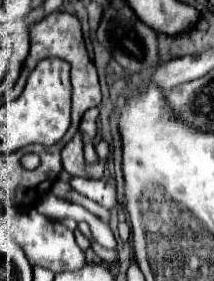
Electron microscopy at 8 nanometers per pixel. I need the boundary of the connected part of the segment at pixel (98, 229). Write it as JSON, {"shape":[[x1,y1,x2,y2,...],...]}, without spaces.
{"shape":[[88,212,88,216,84,216,84,222,90,224,92,236,94,236,94,240,96,240,98,244,102,244,104,248,112,248,112,250,116,248,116,238,114,238,112,228,110,228,108,222,100,220,98,216,94,216,94,214,90,214,90,212]]}

